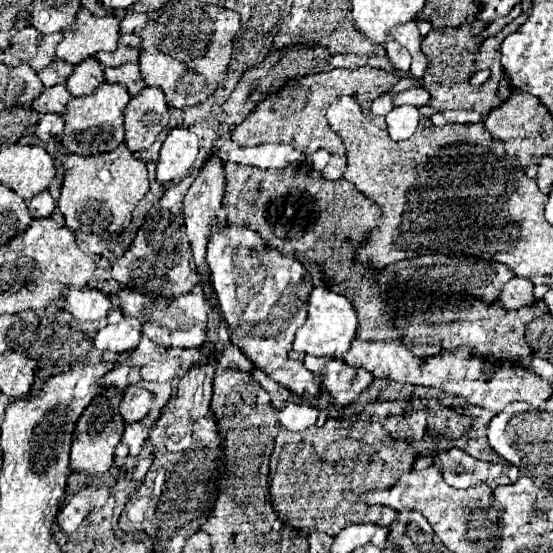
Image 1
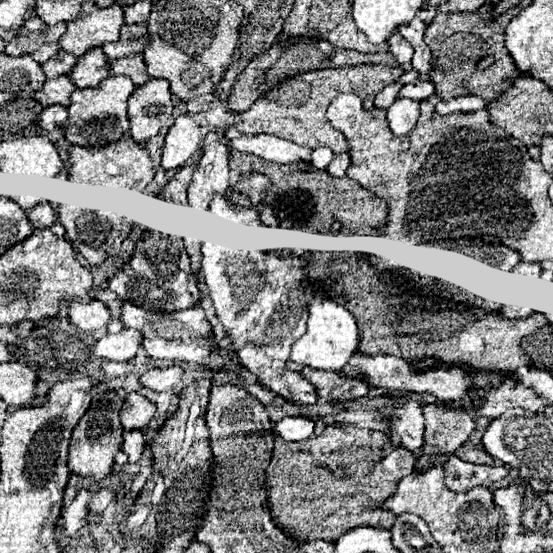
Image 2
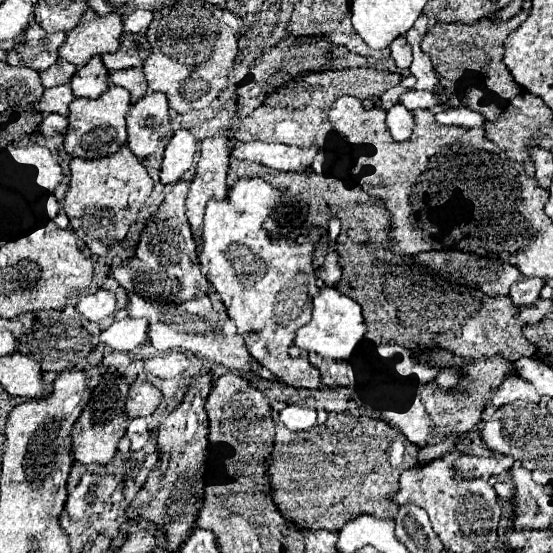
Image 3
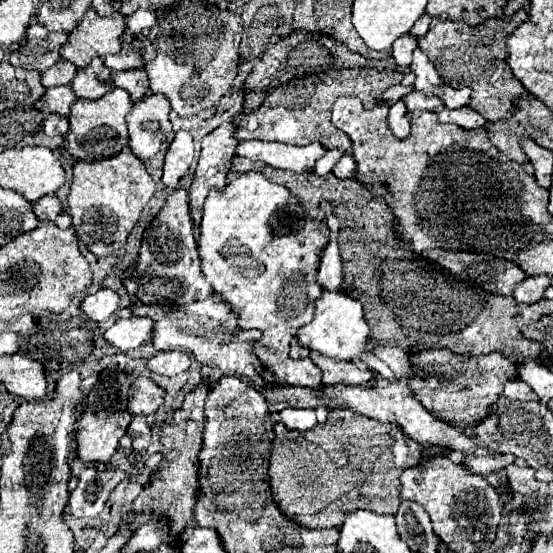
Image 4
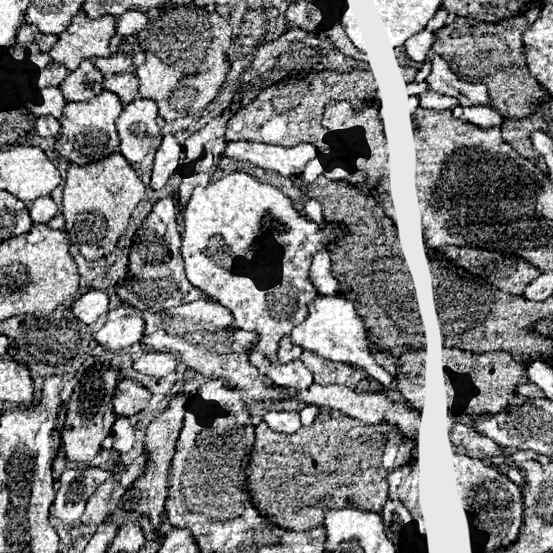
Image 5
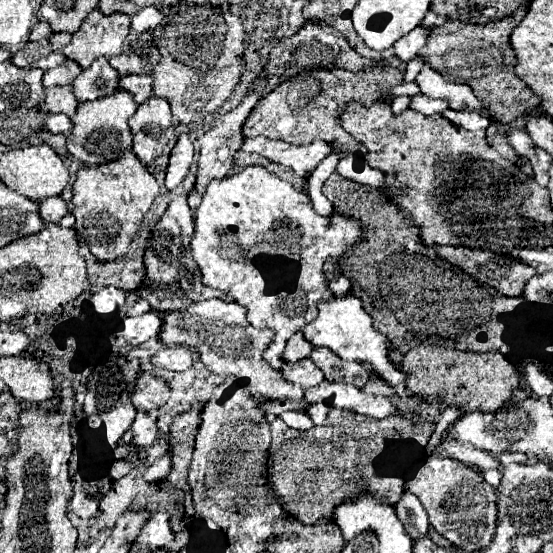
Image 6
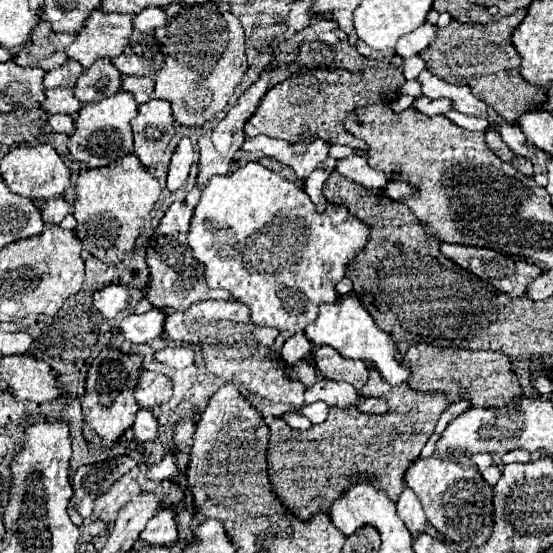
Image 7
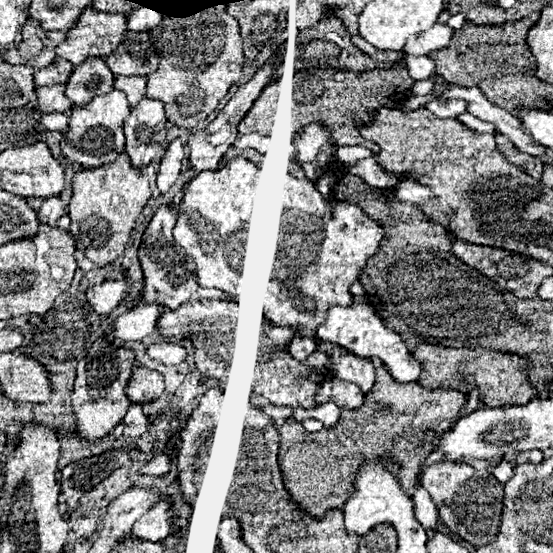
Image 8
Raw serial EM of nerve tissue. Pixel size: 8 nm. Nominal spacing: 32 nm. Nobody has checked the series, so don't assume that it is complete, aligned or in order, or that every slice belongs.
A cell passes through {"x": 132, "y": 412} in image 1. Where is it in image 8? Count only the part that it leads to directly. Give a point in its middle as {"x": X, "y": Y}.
{"x": 145, "y": 385}

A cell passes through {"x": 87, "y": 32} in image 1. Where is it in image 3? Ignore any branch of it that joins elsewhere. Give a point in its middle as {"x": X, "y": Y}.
{"x": 96, "y": 35}

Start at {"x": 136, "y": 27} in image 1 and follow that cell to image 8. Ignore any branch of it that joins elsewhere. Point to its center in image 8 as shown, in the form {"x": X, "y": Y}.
{"x": 145, "y": 20}

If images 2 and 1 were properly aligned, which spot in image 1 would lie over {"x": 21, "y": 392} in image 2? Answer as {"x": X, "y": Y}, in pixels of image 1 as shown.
{"x": 23, "y": 383}

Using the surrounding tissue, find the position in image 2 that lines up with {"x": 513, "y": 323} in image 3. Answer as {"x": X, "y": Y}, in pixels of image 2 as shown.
{"x": 510, "y": 335}

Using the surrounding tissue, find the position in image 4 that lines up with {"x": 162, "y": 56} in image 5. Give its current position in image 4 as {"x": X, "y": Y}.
{"x": 175, "y": 54}

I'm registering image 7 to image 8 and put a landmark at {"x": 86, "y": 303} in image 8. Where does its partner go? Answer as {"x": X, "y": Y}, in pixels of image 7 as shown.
{"x": 95, "y": 304}

